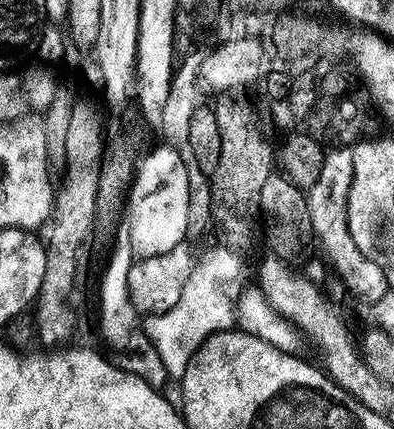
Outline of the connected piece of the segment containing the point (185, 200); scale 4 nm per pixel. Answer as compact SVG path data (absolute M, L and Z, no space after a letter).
M163 146L156 152L147 156L147 161L142 161L133 187L129 192L129 207L125 212L125 236L131 243L130 255L136 261L157 258L169 255L175 248L180 247L187 240L186 228L189 226L189 178L187 177L186 164L183 157L170 146Z

